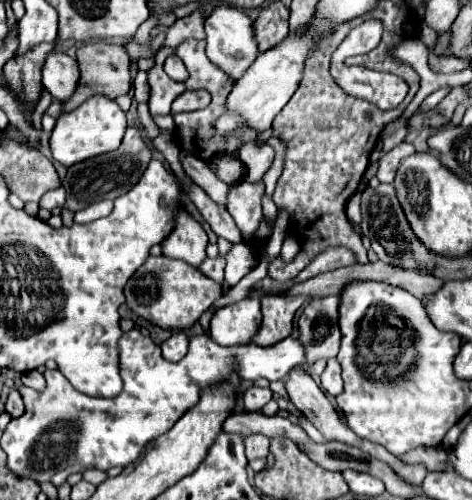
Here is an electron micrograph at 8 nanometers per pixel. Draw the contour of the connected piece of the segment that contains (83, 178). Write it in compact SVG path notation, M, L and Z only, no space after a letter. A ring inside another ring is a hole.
M129 127L119 149L99 155L99 157L93 157L93 159L87 159L87 161L77 163L67 169L67 177L63 179L63 187L67 191L67 199L65 199L63 209L77 213L77 211L89 207L91 203L97 203L103 199L117 199L117 197L125 195L141 179L149 161L151 161L149 145L145 143L145 139L137 127Z

